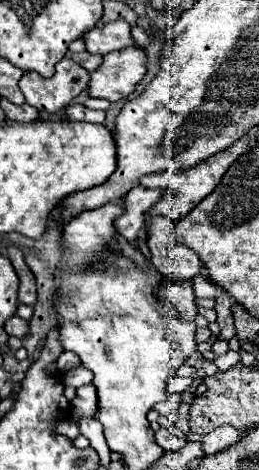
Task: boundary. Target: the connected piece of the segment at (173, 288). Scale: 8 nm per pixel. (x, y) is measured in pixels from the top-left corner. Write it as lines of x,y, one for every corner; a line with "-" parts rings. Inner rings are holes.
167,279
159,295
177,309
179,319
193,321
197,317
197,305
195,305
195,293
193,293
191,279
189,281
169,281

